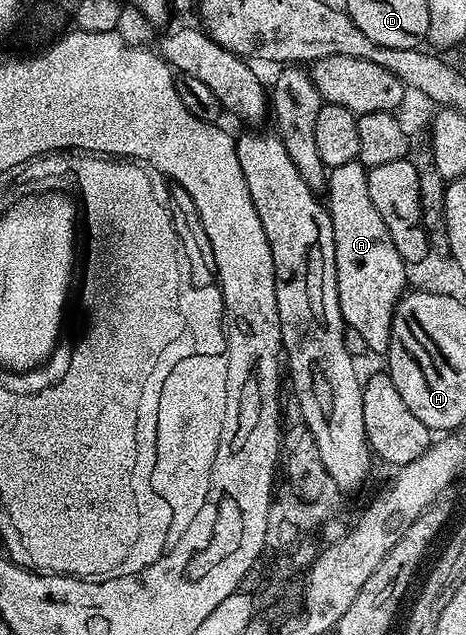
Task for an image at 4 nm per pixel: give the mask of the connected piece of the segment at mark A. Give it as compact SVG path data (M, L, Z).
M358 160L330 167L325 205L333 224L341 316L346 329L361 332L372 355L383 356L389 348L395 305L403 297L408 285L408 263L404 262L401 252L397 252L397 247L393 245L393 236L389 236L389 228L385 228L385 220L381 220L381 212L373 208L367 172L368 167Z

